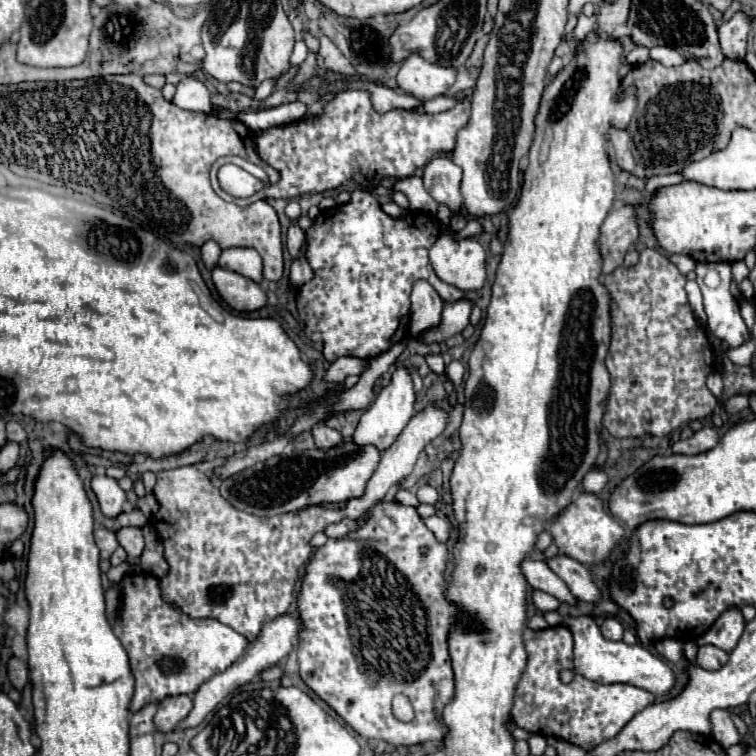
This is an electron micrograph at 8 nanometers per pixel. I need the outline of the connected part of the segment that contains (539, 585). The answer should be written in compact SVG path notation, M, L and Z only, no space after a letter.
M526 559L522 563L522 571L524 571L526 581L532 589L540 589L544 593L550 593L562 603L570 603L570 605L576 603L576 597L570 593L568 585L544 561Z

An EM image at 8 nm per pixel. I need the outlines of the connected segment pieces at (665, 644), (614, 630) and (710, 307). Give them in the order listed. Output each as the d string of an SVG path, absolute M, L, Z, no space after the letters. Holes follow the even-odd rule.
M670 637L660 639L660 641L656 643L656 649L658 649L660 655L664 655L664 657L666 657L668 661L672 661L672 663L676 663L680 657L684 657L682 643L676 641L676 639L670 639Z
M606 619L600 629L602 629L602 635L606 639L612 639L612 641L620 641L622 639L622 625L616 619Z
M698 263L696 281L702 289L704 311L708 317L708 329L730 347L738 347L748 339L748 329L740 317L740 307L730 293L730 263ZM716 271L720 283L716 287L706 285L706 275Z

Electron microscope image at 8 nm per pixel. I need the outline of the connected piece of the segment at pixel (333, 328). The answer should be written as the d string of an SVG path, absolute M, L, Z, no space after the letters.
M364 189L352 191L346 205L320 211L314 225L306 233L306 257L310 259L310 267L314 269L316 277L296 289L296 307L304 323L308 317L308 339L324 343L326 361L332 363L338 357L374 359L402 341L402 337L406 337L410 331L410 291L418 279L428 281L444 303L454 303L464 297L458 287L440 281L428 261L428 251L438 237L440 227L432 215L422 211L406 211L402 217L394 219L386 215L380 209L378 199Z

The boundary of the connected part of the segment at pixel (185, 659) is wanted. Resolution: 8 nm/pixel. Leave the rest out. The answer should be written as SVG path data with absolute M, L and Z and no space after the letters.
M150 573L124 575L120 587L122 611L114 623L114 633L130 657L136 679L130 703L132 713L146 703L172 695L194 695L202 683L226 671L248 647L248 639L232 627L216 619L186 619L176 607L164 603L158 591L158 579Z

